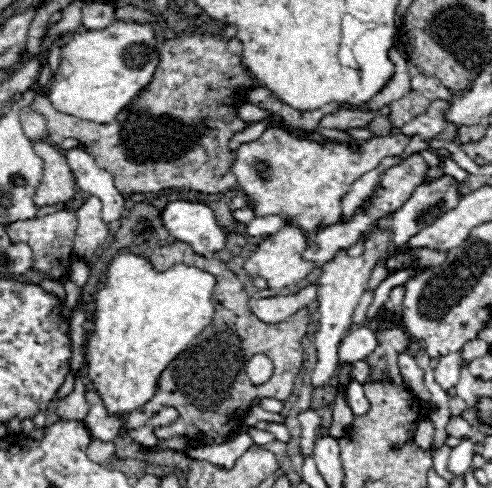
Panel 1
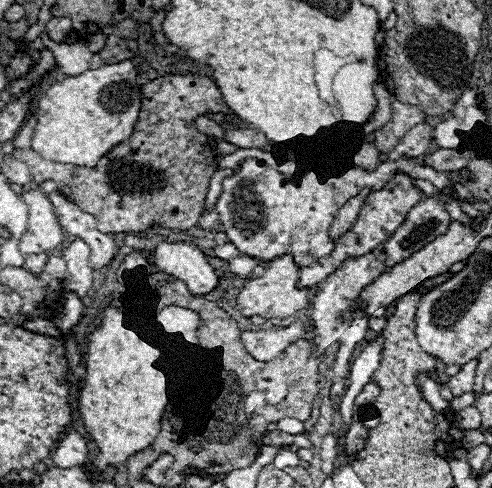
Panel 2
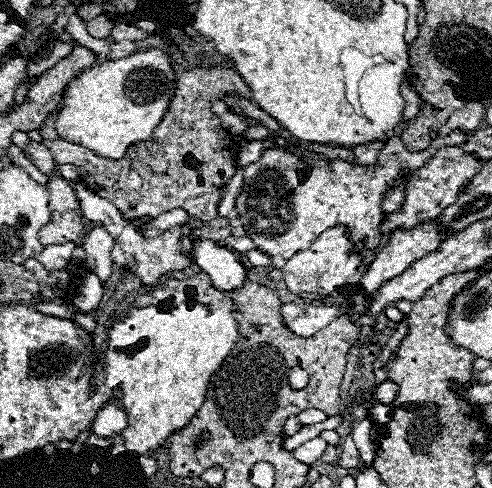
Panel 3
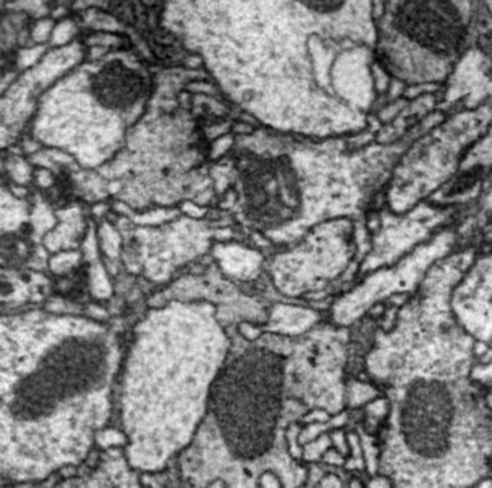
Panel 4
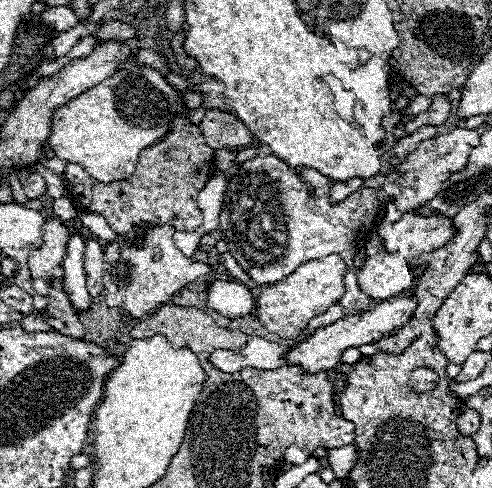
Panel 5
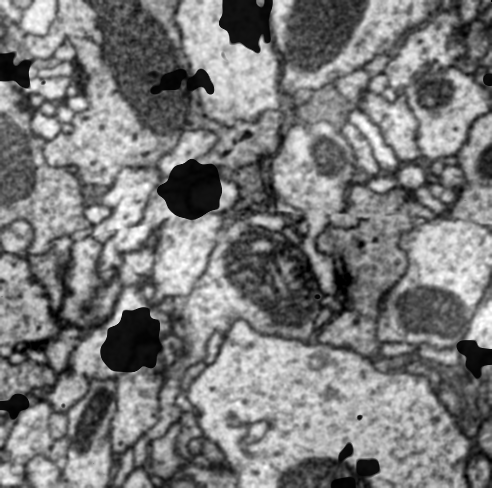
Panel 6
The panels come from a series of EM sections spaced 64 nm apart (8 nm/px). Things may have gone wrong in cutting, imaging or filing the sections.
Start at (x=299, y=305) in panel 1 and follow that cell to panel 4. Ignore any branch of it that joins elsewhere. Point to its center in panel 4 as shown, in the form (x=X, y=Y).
(x=291, y=321)

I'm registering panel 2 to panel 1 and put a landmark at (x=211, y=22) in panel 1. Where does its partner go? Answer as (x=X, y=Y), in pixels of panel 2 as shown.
(x=188, y=58)

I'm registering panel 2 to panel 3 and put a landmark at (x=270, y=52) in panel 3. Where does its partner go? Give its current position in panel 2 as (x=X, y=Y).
(x=244, y=60)

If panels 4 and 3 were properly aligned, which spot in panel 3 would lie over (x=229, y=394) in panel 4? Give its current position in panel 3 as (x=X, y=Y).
(x=231, y=388)

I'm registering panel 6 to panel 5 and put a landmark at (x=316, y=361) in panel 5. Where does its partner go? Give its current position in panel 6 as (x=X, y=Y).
(x=120, y=195)

